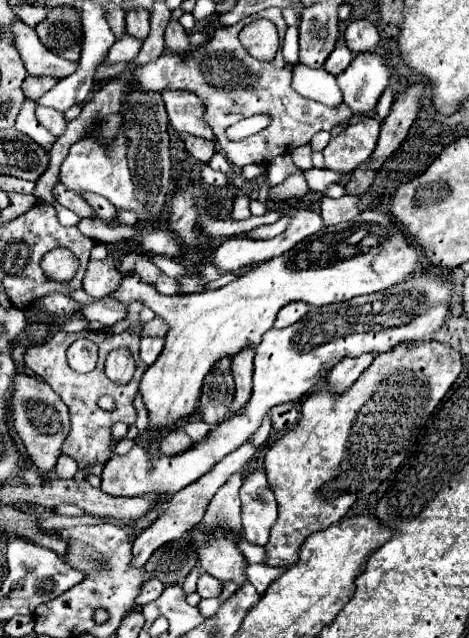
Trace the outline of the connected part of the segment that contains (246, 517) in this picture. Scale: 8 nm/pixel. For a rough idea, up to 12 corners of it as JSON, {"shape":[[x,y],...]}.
{"shape":[[264,471],[240,489],[244,537],[264,546],[276,499]]}

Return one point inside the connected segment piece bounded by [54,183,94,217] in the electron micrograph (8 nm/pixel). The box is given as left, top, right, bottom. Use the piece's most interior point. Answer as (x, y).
(66, 198)

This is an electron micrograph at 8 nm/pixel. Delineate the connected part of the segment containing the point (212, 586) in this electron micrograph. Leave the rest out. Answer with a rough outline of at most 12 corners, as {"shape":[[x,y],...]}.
{"shape":[[202,571],[200,597],[218,597],[218,579]]}

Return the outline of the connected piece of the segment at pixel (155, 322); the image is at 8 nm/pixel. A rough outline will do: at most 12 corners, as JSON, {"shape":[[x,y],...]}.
{"shape":[[160,317],[144,323],[142,337],[164,337],[168,331]]}

